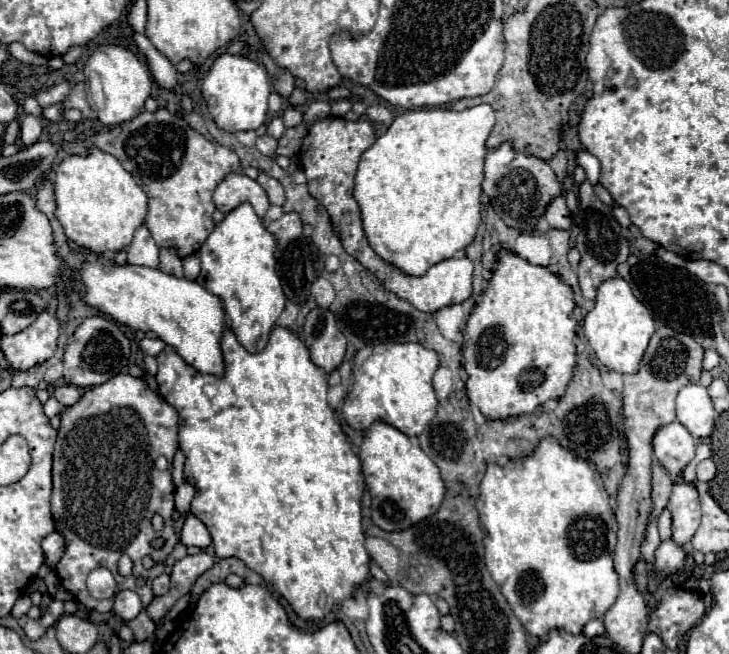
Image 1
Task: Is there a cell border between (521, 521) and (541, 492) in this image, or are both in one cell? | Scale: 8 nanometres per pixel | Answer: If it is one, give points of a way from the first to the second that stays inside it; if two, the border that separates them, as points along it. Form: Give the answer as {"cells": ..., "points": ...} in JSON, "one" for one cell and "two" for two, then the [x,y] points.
{"cells":"one","points":[[531,506]]}

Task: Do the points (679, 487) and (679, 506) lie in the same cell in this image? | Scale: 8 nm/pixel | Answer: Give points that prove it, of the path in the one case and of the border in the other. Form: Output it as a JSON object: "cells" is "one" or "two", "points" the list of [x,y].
{"cells":"one","points":[[680,497]]}

